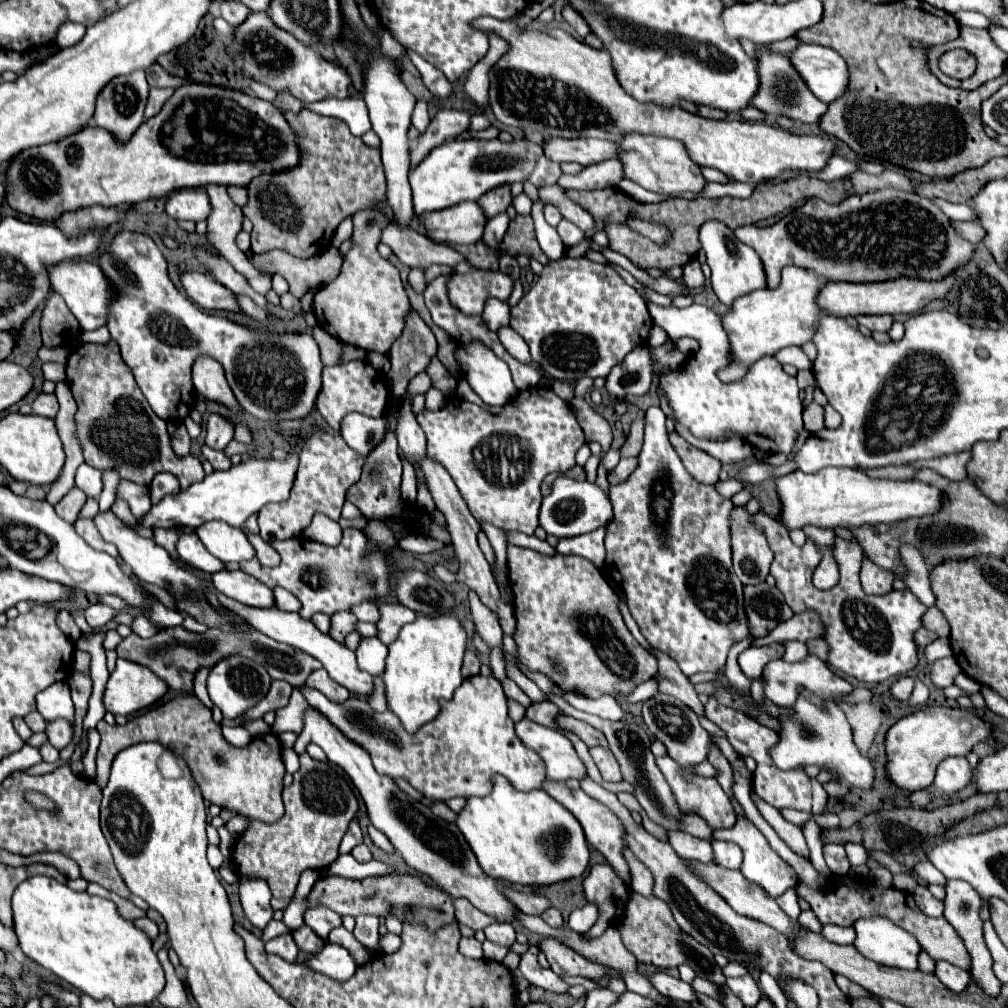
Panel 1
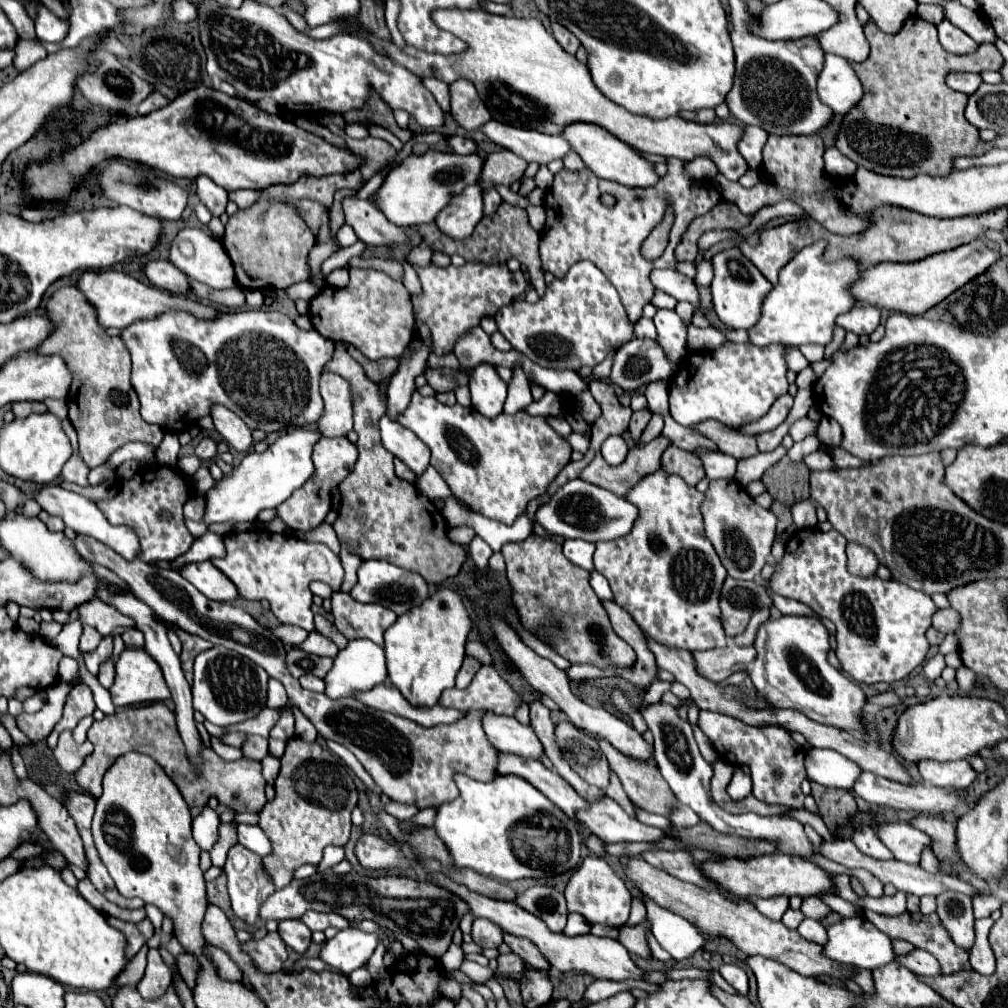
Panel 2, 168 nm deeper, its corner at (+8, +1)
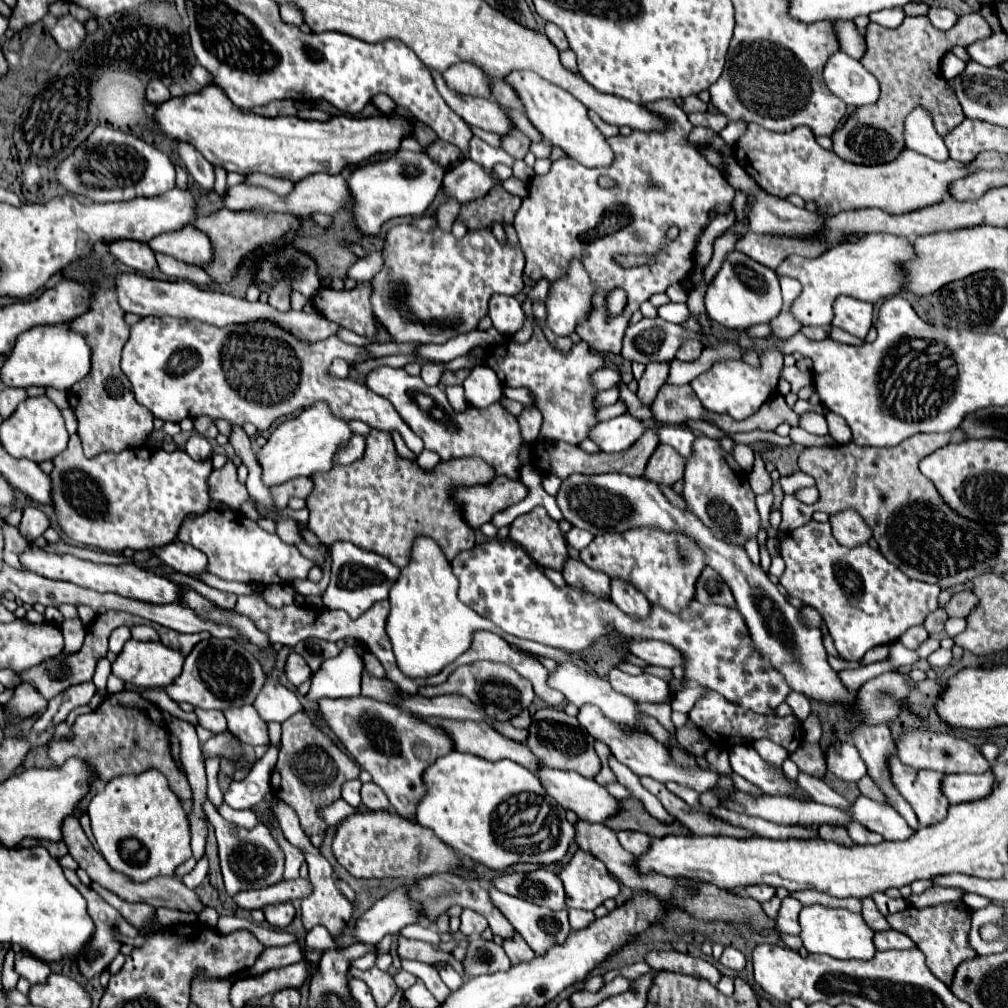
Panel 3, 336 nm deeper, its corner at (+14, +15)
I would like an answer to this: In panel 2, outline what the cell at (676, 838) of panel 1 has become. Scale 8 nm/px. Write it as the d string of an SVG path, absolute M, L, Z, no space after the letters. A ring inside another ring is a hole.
M607 795L589 803L587 809L575 811L575 819L579 825L587 827L605 843L619 841L661 841L665 835L657 827L649 827L639 823L635 817L629 817L619 803L609 799Z

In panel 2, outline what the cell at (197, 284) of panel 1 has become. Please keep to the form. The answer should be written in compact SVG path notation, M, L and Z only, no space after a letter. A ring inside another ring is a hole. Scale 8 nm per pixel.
M149 261L145 267L145 277L159 289L165 289L175 295L189 295L187 277L169 261Z

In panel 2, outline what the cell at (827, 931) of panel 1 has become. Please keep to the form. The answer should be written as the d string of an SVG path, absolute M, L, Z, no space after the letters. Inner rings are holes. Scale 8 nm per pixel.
M803 919L801 925L797 927L797 933L799 933L803 939L807 939L807 941L811 941L811 943L817 943L817 945L825 943L825 939L827 939L825 927L823 927L821 923L815 923L813 919Z

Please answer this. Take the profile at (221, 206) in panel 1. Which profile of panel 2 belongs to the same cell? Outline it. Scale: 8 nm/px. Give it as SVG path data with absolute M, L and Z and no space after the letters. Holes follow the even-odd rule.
M205 175L197 177L197 197L207 205L207 209L213 213L213 217L221 217L225 213L227 191Z

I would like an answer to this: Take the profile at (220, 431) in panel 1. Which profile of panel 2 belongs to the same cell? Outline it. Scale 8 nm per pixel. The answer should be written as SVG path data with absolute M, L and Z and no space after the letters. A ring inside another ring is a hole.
M205 437L197 447L195 447L195 455L201 459L201 461L211 461L215 455L217 455L217 443L209 437Z

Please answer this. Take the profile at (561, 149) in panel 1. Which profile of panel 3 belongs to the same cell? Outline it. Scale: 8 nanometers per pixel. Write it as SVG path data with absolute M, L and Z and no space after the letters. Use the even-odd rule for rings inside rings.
M433 73L433 79L435 79L437 91L441 93L441 97L447 101L447 105L459 117L465 119L465 123L481 127L485 131L493 131L497 135L507 135L509 131L515 129L509 115L507 115L507 111L501 109L495 101L477 99L477 97L465 97L465 95L459 95L459 93L451 91L445 85L441 73Z

